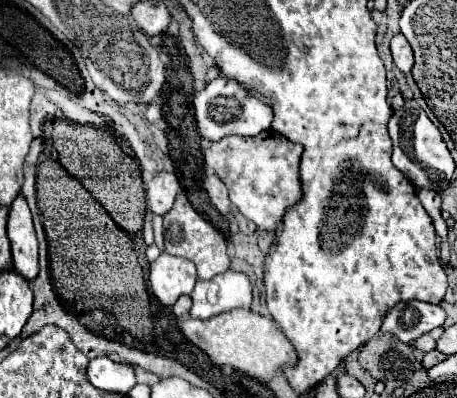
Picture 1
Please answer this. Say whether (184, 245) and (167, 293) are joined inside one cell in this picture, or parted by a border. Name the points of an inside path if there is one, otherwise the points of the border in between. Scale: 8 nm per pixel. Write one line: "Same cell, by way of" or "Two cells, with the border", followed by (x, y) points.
Two cells, with the border (166, 251), (167, 254), (172, 254), (173, 256), (180, 256), (181, 258), (186, 258), (187, 260), (190, 260), (192, 263), (195, 263), (198, 280)

